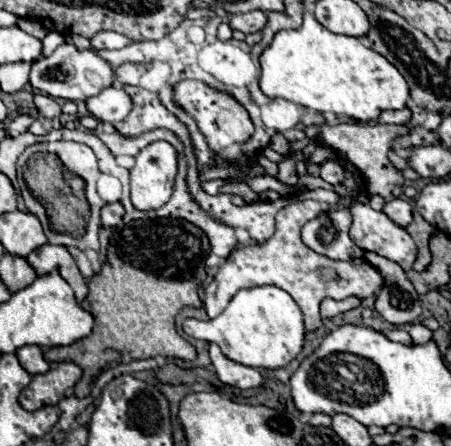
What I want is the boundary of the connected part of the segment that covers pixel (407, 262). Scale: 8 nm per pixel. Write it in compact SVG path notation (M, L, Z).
M361 202L351 206L351 216L353 224L349 236L359 248L397 262L405 272L411 270L417 258L417 246L405 228Z

